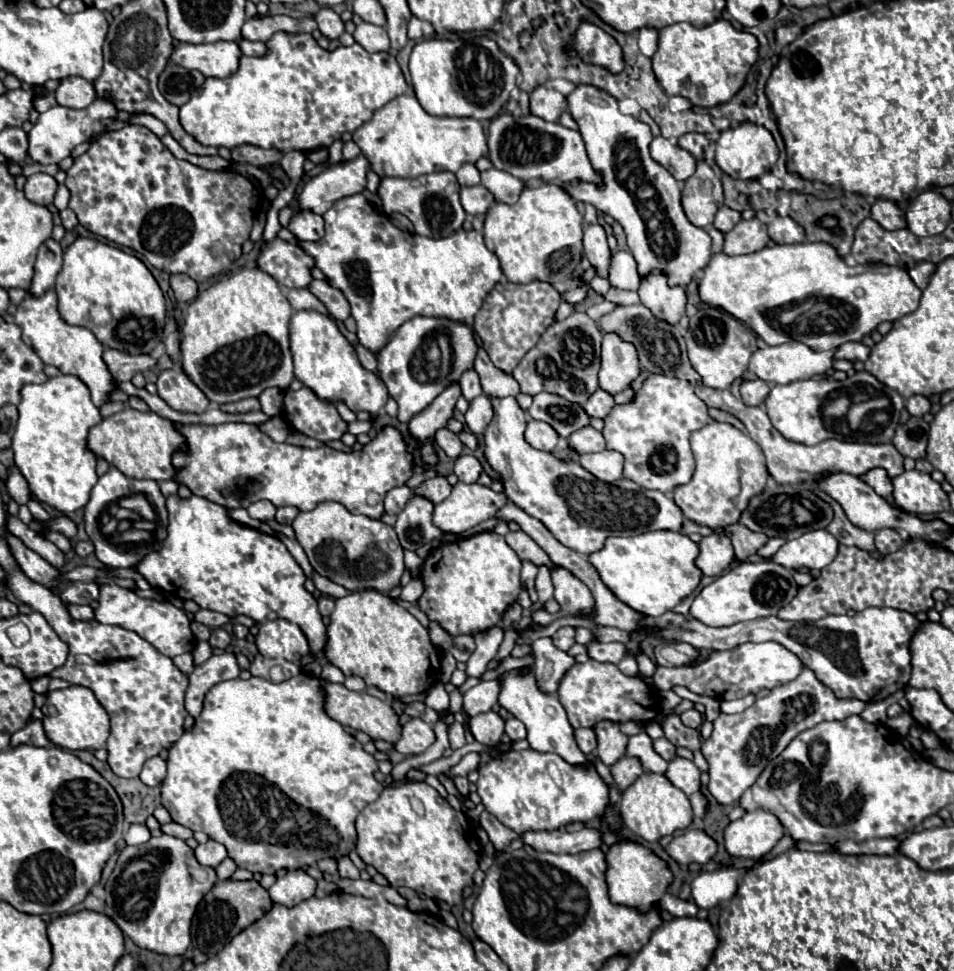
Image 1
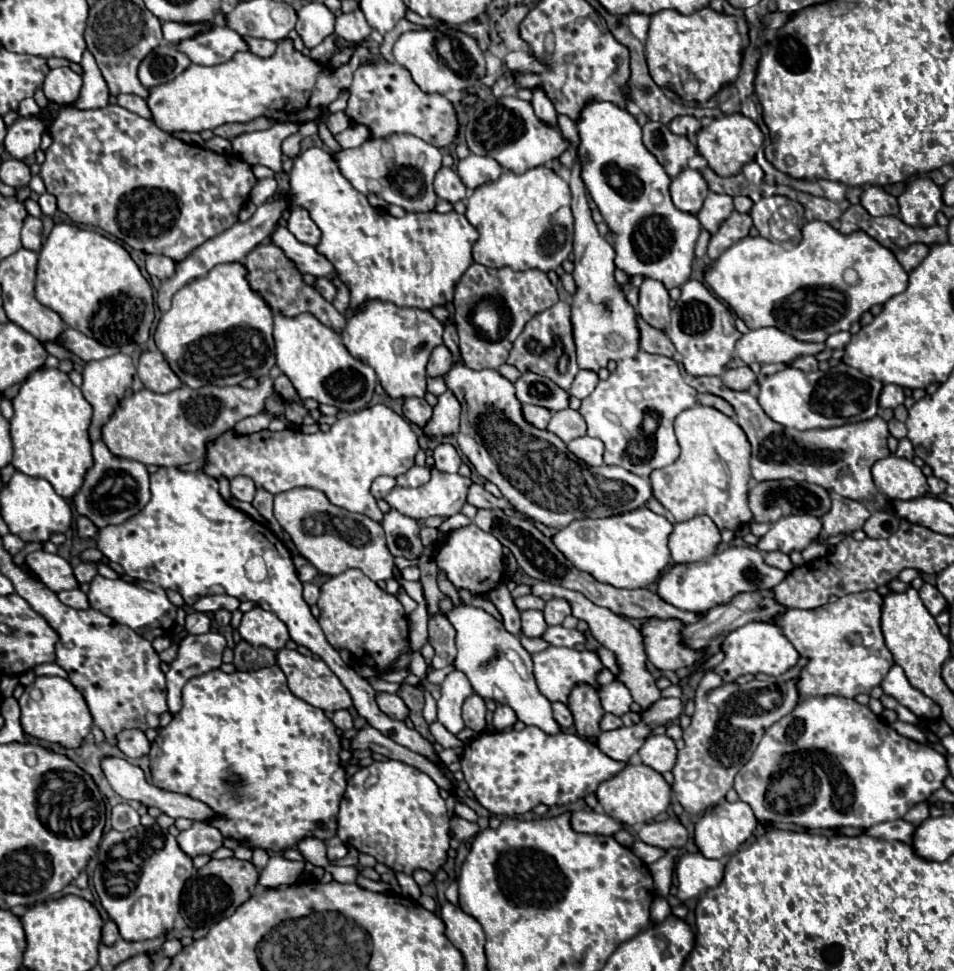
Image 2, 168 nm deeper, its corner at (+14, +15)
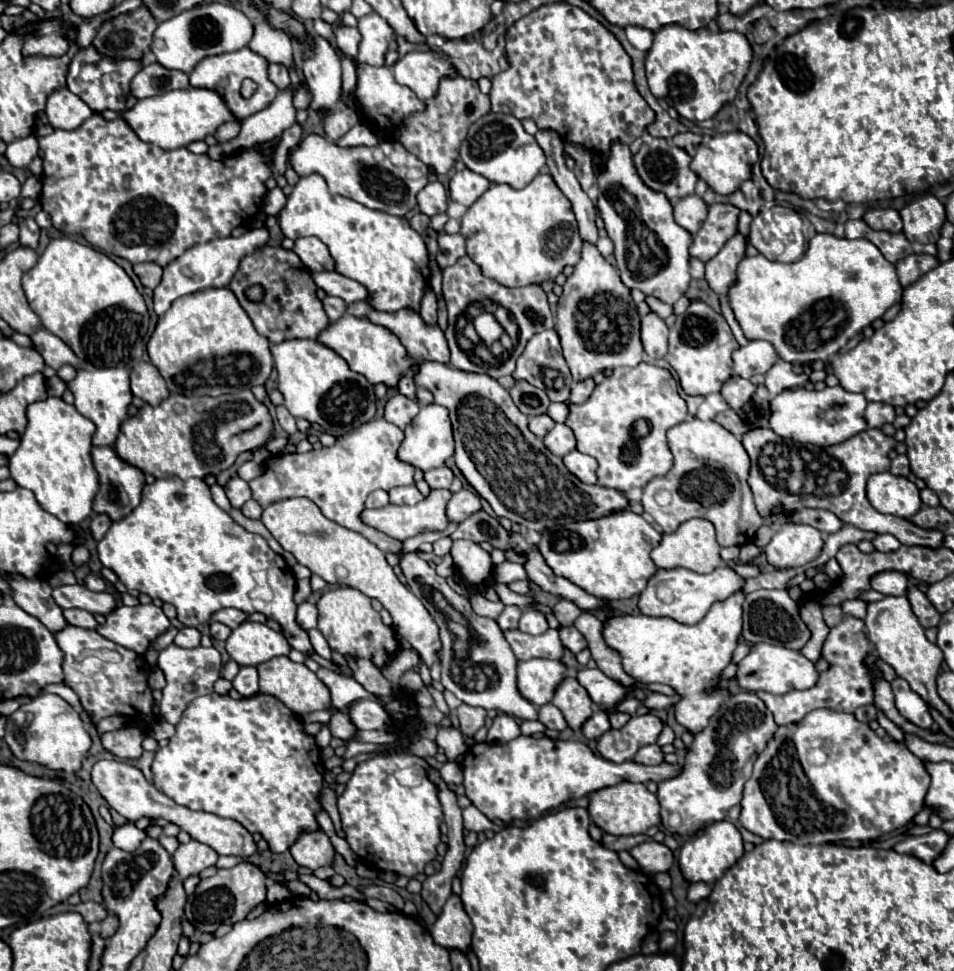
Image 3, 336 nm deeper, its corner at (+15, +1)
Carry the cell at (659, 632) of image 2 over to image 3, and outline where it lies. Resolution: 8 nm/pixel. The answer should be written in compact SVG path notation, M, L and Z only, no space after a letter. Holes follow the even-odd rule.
M743 592L733 594L725 602L715 602L707 616L693 626L679 624L673 618L651 618L651 616L613 616L605 622L605 642L621 654L623 670L643 684L659 682L669 684L683 698L675 704L675 718L691 734L703 730L709 718L717 712L721 702L729 694L705 694L707 686L719 680L721 670L731 662L731 654L737 648L737 638L741 636L741 604Z

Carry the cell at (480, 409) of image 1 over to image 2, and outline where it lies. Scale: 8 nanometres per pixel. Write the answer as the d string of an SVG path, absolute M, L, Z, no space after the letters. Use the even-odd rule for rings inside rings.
M444 392L438 396L436 406L432 406L432 418L422 426L422 432L436 440L444 436L452 436L458 432L460 422L460 402L454 398L452 392Z

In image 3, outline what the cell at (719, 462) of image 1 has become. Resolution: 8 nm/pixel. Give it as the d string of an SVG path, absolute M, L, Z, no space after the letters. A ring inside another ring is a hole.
M697 418L673 426L667 432L667 442L675 462L665 476L653 478L643 488L641 502L645 512L653 516L665 534L677 532L679 526L691 518L705 518L713 522L719 546L749 544L765 520L753 504L753 494L747 482L751 462L743 444L721 424Z

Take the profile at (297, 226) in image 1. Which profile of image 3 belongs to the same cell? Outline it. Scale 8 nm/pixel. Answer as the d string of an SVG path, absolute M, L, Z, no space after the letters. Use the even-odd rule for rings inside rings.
M307 236L307 238L297 238L293 252L301 258L301 262L309 268L309 270L333 270L333 258L327 250L327 246L315 238L315 236Z

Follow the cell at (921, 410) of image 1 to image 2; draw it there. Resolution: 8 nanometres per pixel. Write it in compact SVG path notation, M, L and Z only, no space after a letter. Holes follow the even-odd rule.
M888 384L888 386L884 386L882 388L882 392L880 392L880 398L878 398L878 406L880 408L896 408L896 406L900 406L904 402L904 392L902 392L902 388L898 388L898 386L894 386L894 384Z

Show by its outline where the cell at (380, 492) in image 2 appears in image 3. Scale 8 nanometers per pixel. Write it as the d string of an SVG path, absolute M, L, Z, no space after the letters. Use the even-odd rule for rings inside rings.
M375 490L375 492L371 492L369 498L367 498L367 502L365 502L367 508L381 508L381 506L385 506L385 504L389 504L389 494L387 494L385 490Z

